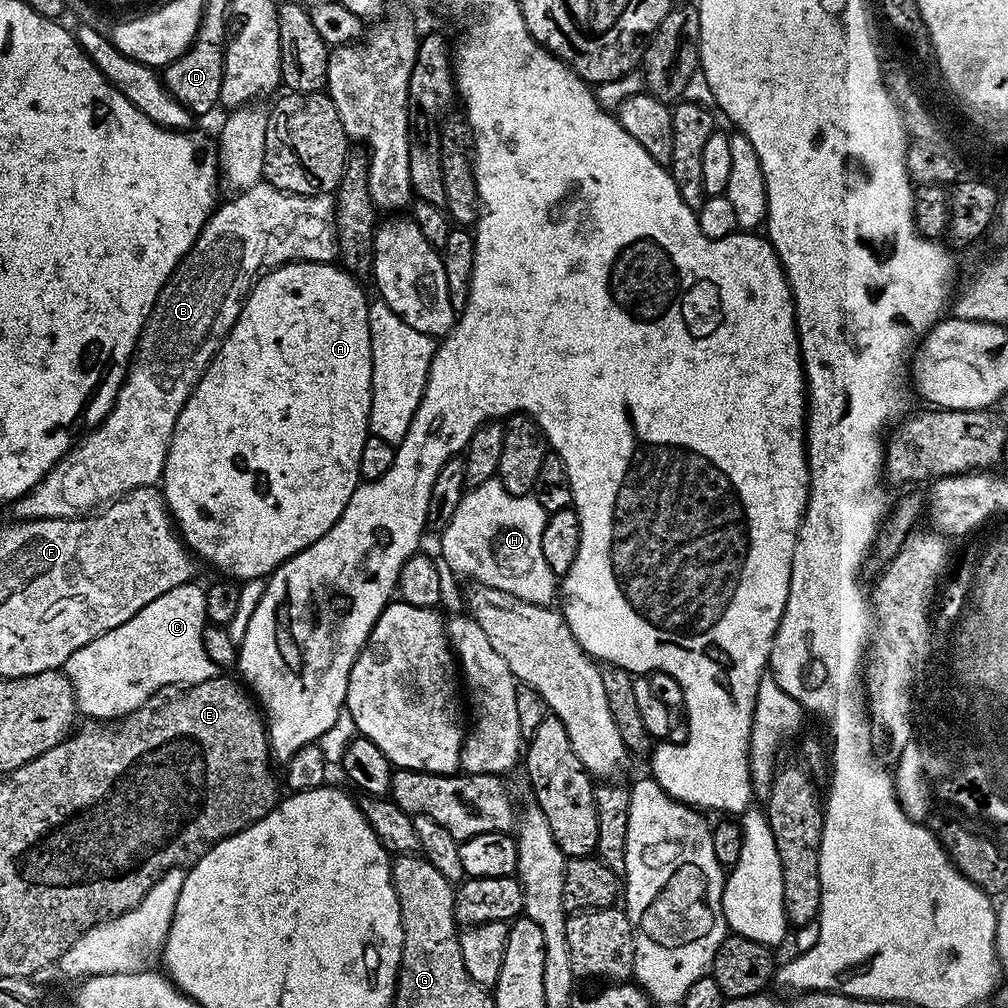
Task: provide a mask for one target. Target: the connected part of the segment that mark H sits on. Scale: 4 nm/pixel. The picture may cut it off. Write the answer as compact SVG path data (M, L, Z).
M499 479L487 480L477 488L465 491L462 502L458 502L458 510L454 510L454 518L450 518L450 522L439 533L439 555L457 577L469 576L469 581L502 590L514 598L522 598L522 602L551 605L552 599L558 596L558 578L550 566L546 566L546 557L542 555L542 530L548 518L549 513L545 512L535 496L515 496L500 485Z

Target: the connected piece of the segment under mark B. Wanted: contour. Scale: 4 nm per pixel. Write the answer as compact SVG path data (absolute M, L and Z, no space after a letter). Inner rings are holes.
M261 182L237 191L235 196L236 200L229 204L221 203L217 207L204 223L192 249L180 259L170 278L160 287L158 298L136 339L132 363L128 365L128 372L106 418L83 439L73 443L68 453L25 496L16 499L10 508L13 517L74 520L120 499L130 490L159 485L178 414L182 414L182 406L186 406L192 391L196 389L196 383L208 369L208 363L216 357L216 351L234 326L244 301L257 280L273 268L295 264L298 260L326 264L337 259L336 202L331 195L299 196L278 190L273 184Z

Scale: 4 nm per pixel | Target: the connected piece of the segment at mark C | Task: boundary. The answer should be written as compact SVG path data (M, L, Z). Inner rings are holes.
M193 582L166 590L162 598L154 598L150 606L142 606L130 622L122 622L122 626L106 630L106 634L94 638L94 642L86 642L86 646L70 654L62 671L72 684L81 717L88 716L84 718L92 722L110 722L142 706L162 686L197 684L217 675L216 664L210 662L210 658L206 658L206 650L202 650L202 634L208 624L208 615L204 588L198 584Z

